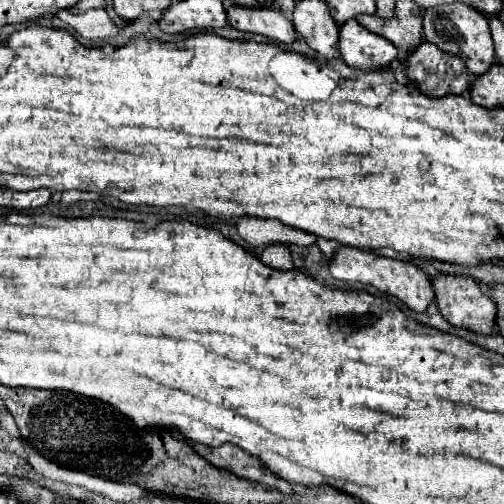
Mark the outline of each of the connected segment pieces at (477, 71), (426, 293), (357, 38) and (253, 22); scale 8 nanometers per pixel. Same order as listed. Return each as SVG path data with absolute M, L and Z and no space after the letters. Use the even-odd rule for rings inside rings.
M460 3L460 7L426 9L424 11L424 39L428 43L434 43L446 53L460 57L472 75L482 75L496 63L488 17L476 15L476 11L472 11L472 7L464 7L464 3Z
M340 247L334 255L334 259L330 259L330 275L338 281L358 281L358 283L374 285L378 291L398 297L414 313L426 313L430 303L434 303L432 281L422 269L418 269L412 263L404 263L404 261L376 255L372 251Z
M356 19L340 27L338 49L344 63L358 71L378 71L398 57L398 49L392 47L392 43L372 35L372 31L364 29Z
M228 7L228 23L238 31L264 35L280 43L296 41L294 25L276 9L244 11L244 7Z

